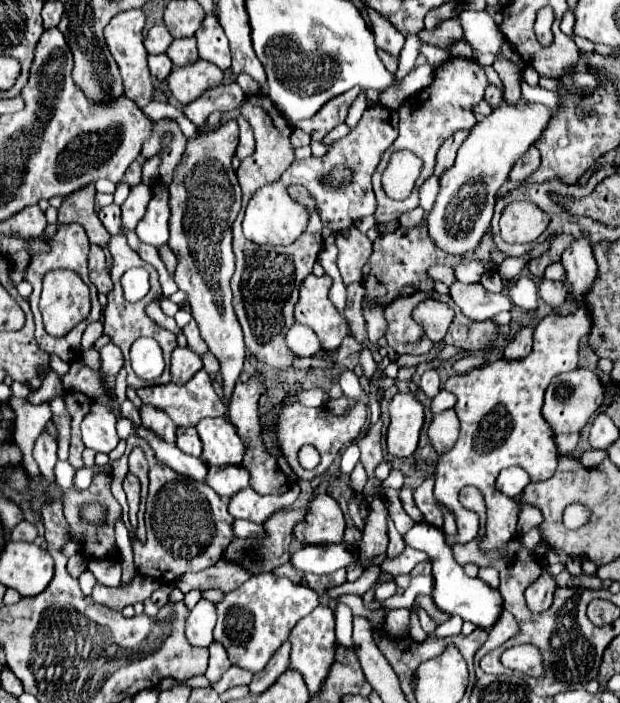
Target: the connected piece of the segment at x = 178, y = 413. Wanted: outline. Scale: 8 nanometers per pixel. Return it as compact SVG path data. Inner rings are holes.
M200 370L198 374L194 374L194 378L190 382L186 382L184 386L178 384L166 384L166 386L146 386L146 388L138 388L136 394L142 398L144 404L150 404L162 412L166 412L172 422L176 426L188 428L188 426L196 426L202 418L216 418L216 416L224 416L226 414L226 404L222 402L222 398L214 392L212 388L212 380L206 374L206 370Z

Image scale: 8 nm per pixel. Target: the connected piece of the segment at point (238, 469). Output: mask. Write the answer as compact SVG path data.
M210 466L208 476L206 476L206 484L210 488L214 488L214 492L222 500L228 500L236 492L240 492L248 486L248 478L250 478L250 474L242 466L226 466L226 468Z

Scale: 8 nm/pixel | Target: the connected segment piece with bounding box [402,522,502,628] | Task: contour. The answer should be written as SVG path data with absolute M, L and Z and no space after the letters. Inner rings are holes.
M418 522L412 530L402 534L402 540L404 540L404 546L424 550L426 554L430 554L434 558L432 576L436 580L436 586L432 590L432 598L440 610L444 610L448 614L456 614L462 620L470 620L478 628L494 626L494 622L500 618L500 610L502 610L502 598L500 598L498 590L490 588L480 578L466 576L462 566L452 558L452 550L444 544L442 530L434 530L434 526L426 526L426 522Z

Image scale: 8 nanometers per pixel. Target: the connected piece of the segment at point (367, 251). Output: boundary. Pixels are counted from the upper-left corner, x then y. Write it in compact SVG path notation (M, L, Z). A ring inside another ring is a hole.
M352 226L350 230L338 232L336 246L338 246L338 268L344 284L362 282L362 268L372 254L372 240Z

